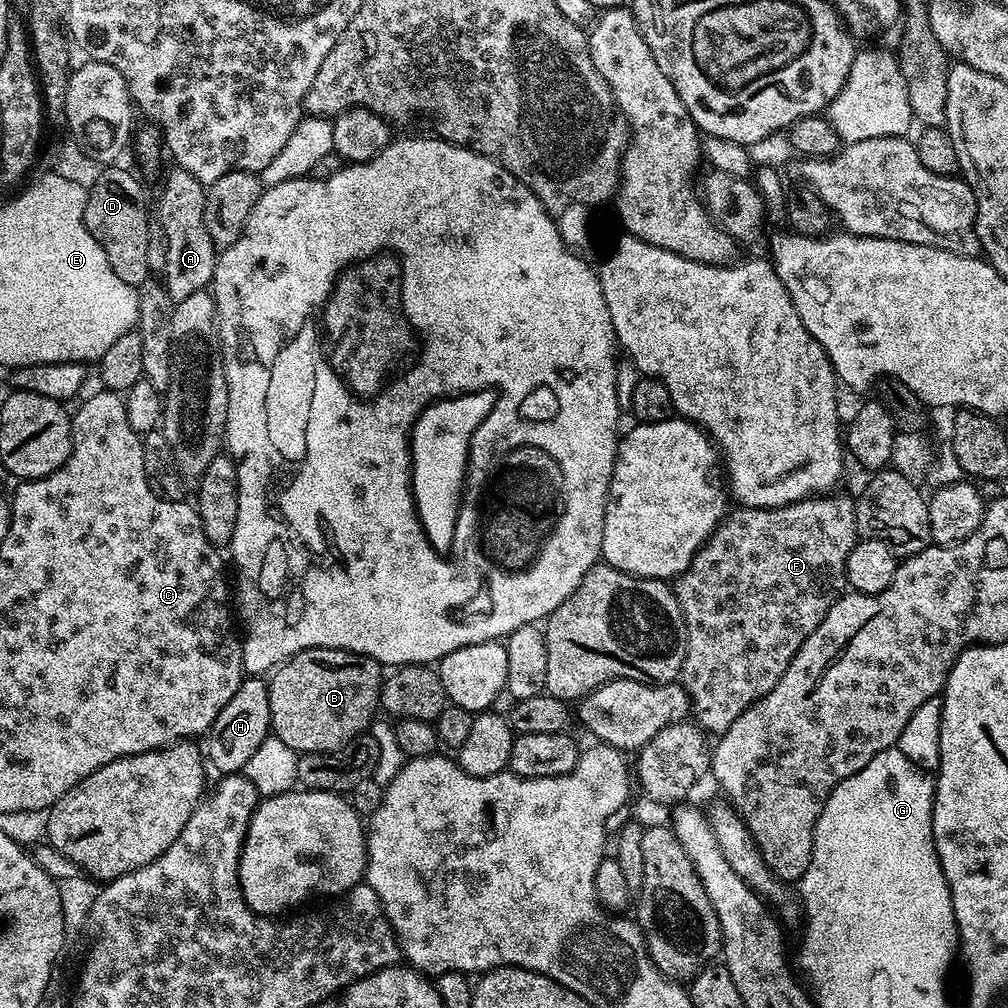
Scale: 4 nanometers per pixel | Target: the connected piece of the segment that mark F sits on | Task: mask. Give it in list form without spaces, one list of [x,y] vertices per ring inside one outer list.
[[[836,495],[810,496],[807,500],[799,500],[781,508],[745,508],[740,506],[735,509],[737,512],[729,511],[721,520],[716,531],[712,533],[711,538],[696,551],[696,557],[690,562],[688,569],[682,575],[676,577],[674,581],[676,601],[679,602],[684,615],[684,625],[688,635],[684,664],[680,667],[679,679],[692,700],[691,715],[694,717],[695,723],[705,733],[724,733],[751,704],[758,702],[766,694],[770,694],[770,690],[774,690],[778,678],[782,678],[786,666],[790,666],[794,654],[798,654],[802,642],[806,642],[806,638],[810,634],[814,634],[814,630],[820,625],[822,618],[826,618],[830,606],[834,606],[834,602],[845,595],[844,571],[846,570],[846,558],[850,558],[850,550],[854,550],[858,539],[856,500],[853,497]]]

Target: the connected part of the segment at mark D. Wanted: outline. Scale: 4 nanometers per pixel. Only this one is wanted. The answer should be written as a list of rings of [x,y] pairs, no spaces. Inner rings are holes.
[[[108,166],[104,172],[88,188],[88,201],[84,211],[86,230],[106,250],[106,258],[122,278],[122,282],[140,286],[144,279],[150,276],[146,262],[146,246],[148,245],[148,218],[150,209],[144,201],[144,188],[120,166]]]

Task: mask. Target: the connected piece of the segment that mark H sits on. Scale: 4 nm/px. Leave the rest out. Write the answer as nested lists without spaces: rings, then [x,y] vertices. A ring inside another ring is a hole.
[[[258,676],[245,677],[244,681],[239,684],[238,690],[234,692],[234,696],[219,712],[218,718],[215,719],[207,733],[206,758],[209,765],[211,767],[213,765],[218,770],[217,773],[221,775],[235,775],[243,771],[246,762],[269,736],[270,731],[267,681]]]

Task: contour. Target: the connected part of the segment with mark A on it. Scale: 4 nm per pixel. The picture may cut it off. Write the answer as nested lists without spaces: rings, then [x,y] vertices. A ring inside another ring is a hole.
[[[176,166],[173,169],[165,178],[164,189],[160,192],[158,215],[166,234],[166,270],[162,274],[162,280],[168,291],[167,299],[179,302],[190,298],[190,294],[205,291],[211,285],[218,251],[203,226],[205,185],[195,180],[185,168]]]

